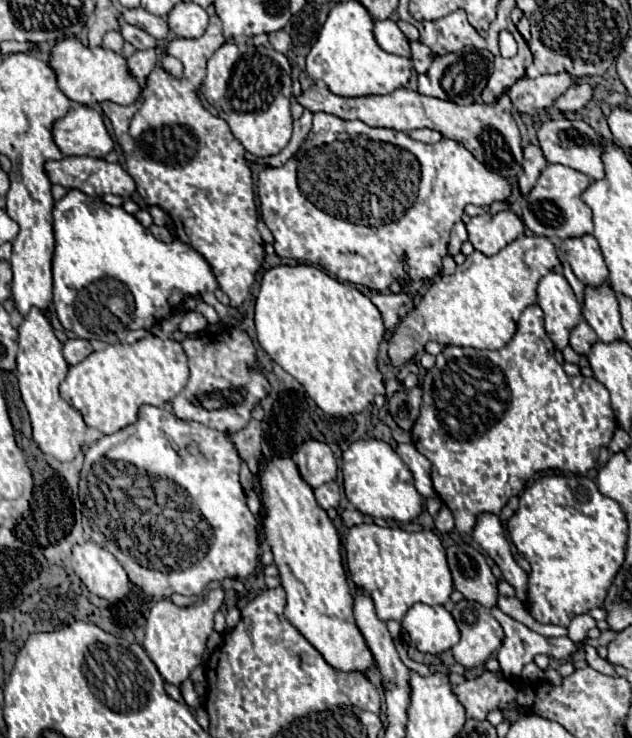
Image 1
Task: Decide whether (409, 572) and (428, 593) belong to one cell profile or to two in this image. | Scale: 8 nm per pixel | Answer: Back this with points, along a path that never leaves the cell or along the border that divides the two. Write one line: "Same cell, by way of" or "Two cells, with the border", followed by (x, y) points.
Same cell, by way of (417, 584)

